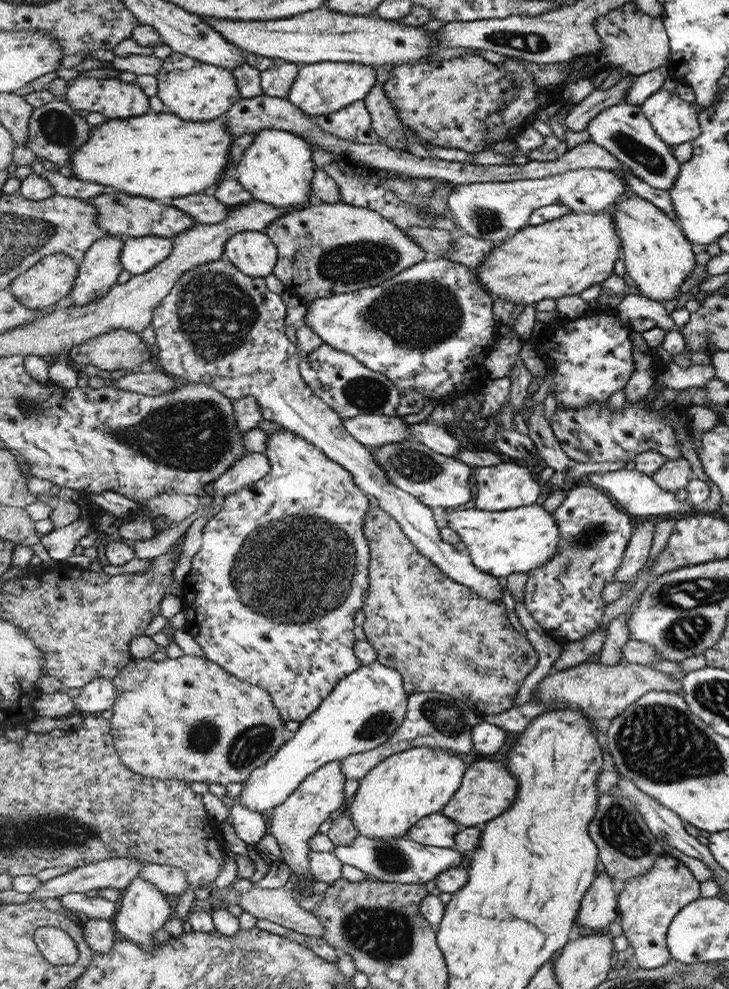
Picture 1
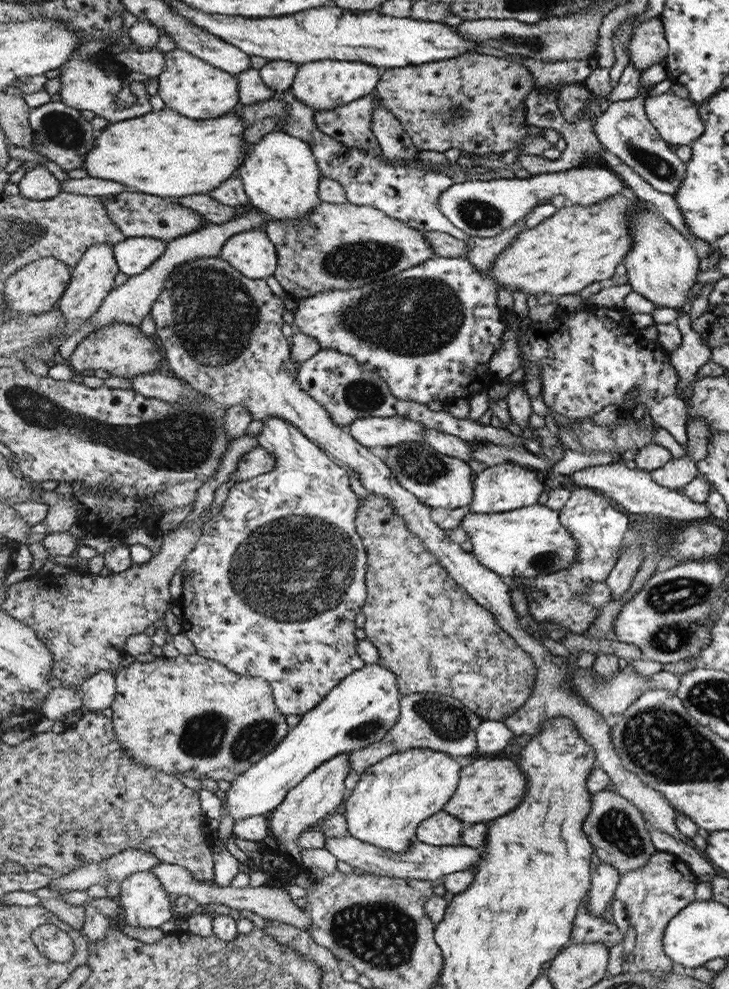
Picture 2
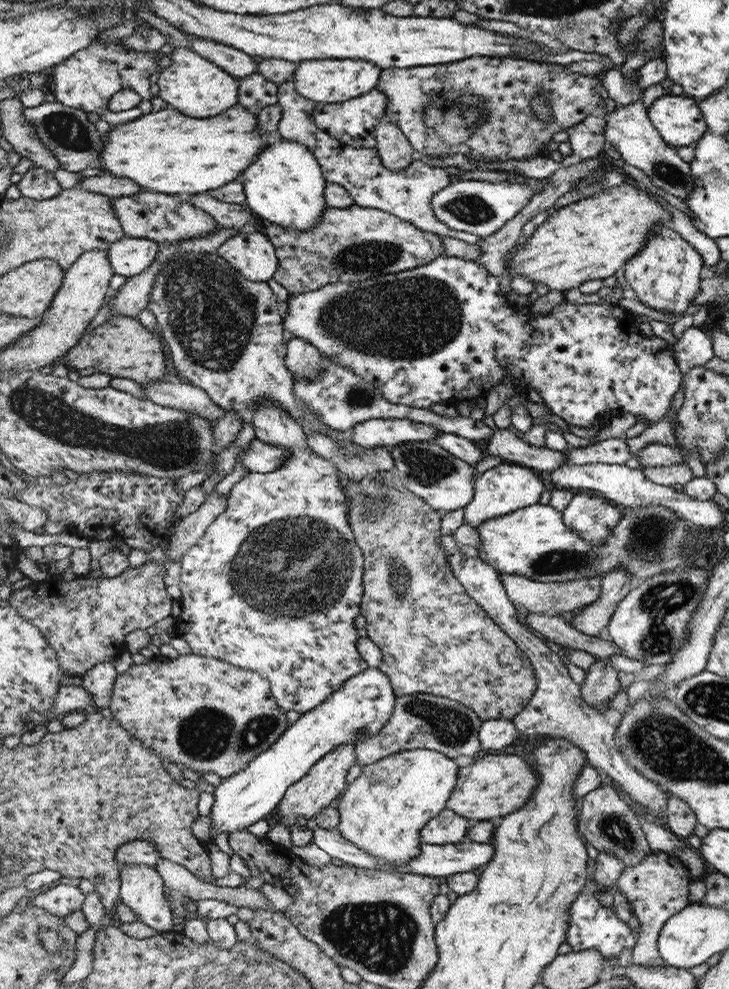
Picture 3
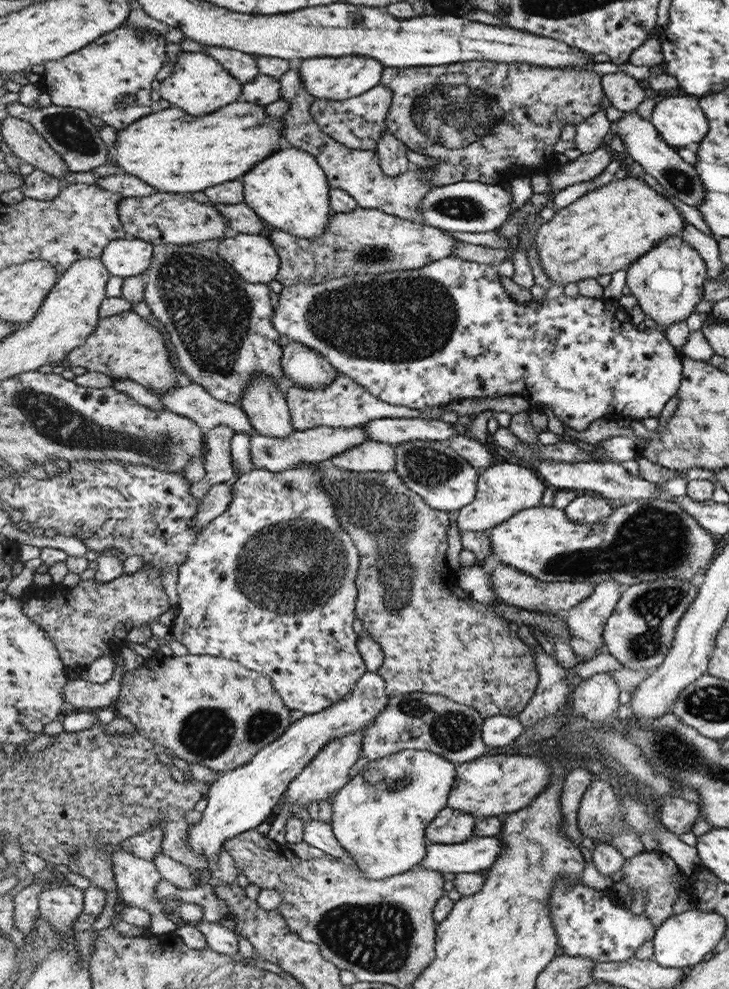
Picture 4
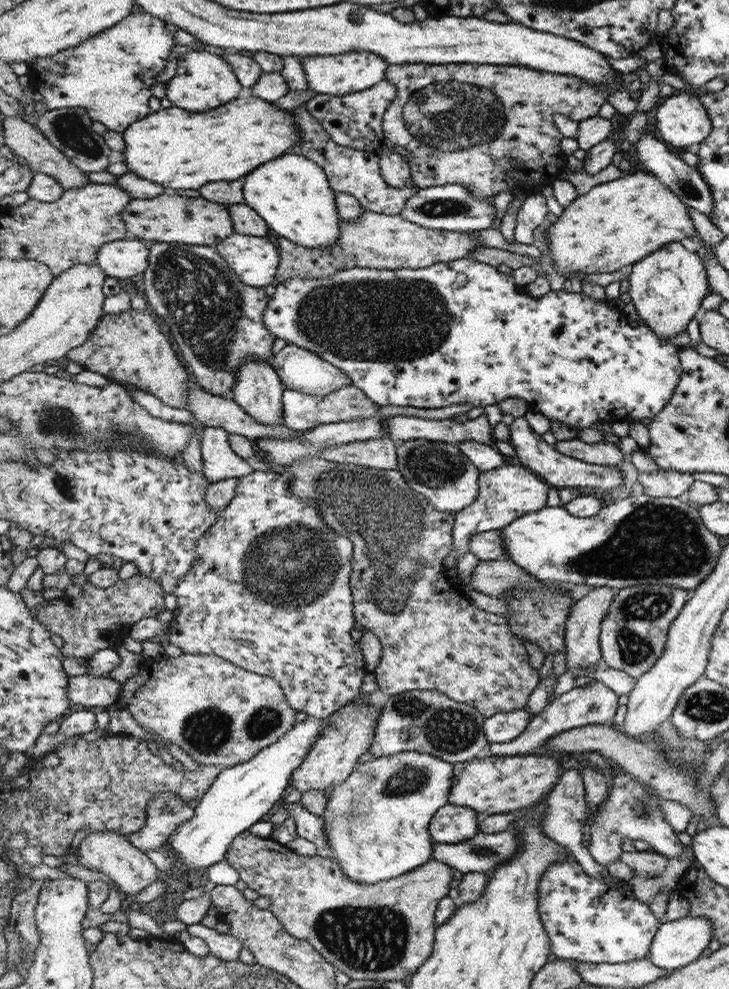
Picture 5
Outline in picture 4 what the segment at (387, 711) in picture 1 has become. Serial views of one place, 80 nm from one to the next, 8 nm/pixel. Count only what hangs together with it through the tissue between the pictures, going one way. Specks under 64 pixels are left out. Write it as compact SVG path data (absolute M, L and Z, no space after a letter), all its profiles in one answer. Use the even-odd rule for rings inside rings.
M368 671L359 678L354 690L343 700L319 713L305 714L292 721L290 728L278 740L260 749L247 765L219 774L207 793L208 802L202 818L189 826L187 843L191 849L209 862L218 857L220 848L225 847L227 840L262 824L262 820L272 814L274 806L284 796L284 790L288 790L288 784L307 769L324 745L374 724L379 714L389 705L390 697L383 675Z

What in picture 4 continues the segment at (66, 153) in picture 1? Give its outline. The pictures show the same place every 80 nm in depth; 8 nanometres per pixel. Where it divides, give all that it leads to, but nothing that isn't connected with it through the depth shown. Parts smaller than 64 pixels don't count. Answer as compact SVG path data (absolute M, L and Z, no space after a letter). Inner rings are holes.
M18 100L8 104L4 111L31 122L50 142L50 145L63 156L69 169L73 172L90 172L94 168L108 164L108 160L110 160L108 154L110 154L111 146L105 142L101 135L101 128L92 122L91 114L86 110L57 104L49 107L31 107Z

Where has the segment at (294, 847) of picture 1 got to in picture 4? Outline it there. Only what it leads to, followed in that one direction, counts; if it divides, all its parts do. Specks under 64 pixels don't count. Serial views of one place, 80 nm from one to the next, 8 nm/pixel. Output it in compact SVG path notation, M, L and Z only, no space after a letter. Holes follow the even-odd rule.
M357 730L354 734L335 738L315 756L315 760L307 766L287 790L285 800L294 804L306 807L316 800L329 800L335 793L338 793L343 786L350 781L350 770L352 770L356 761L363 754L363 730Z

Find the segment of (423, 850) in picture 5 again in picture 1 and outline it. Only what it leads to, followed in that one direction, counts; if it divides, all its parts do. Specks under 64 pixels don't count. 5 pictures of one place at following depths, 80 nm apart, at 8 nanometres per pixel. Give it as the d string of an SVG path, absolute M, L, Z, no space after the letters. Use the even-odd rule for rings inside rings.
M416 747L405 750L403 753L394 754L374 766L374 769L359 781L359 789L350 804L351 819L362 836L386 841L406 837L407 830L411 829L422 817L438 813L455 796L456 790L462 785L464 762L444 749L430 747Z

